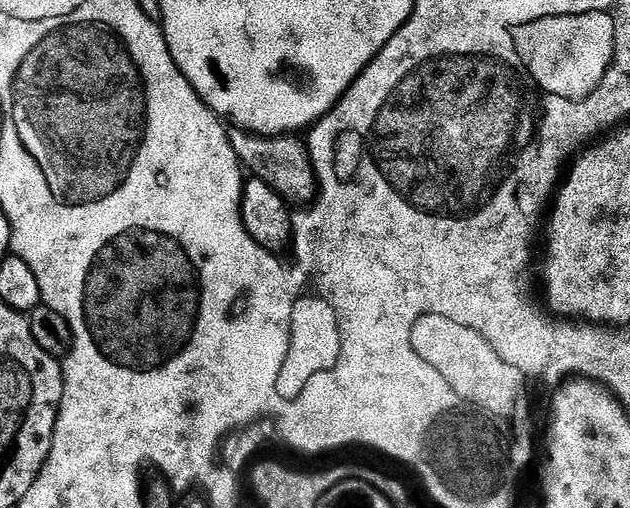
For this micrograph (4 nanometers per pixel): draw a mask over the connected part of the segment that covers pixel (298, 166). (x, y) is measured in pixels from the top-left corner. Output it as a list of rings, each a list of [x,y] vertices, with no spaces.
[[[233,127],[228,134],[228,146],[231,155],[249,173],[252,171],[251,175],[255,179],[266,182],[266,186],[270,186],[279,196],[315,197],[318,186],[312,169],[312,159],[308,157],[307,143],[299,135],[259,136],[257,132],[247,132],[245,128]]]

